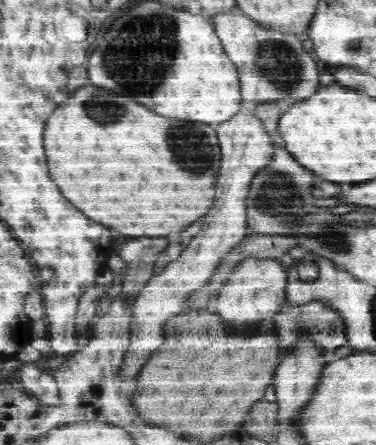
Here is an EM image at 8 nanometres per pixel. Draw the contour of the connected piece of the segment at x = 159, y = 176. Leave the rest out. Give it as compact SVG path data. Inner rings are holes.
M90 84L75 90L66 103L50 115L44 145L50 175L62 189L64 197L90 219L102 221L122 235L160 237L170 231L182 231L198 217L206 215L214 205L216 179L220 173L220 143L212 125L162 117L146 105L134 103L130 97L126 99L104 87Z

